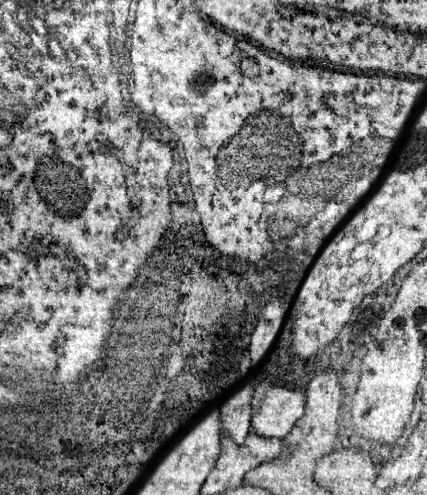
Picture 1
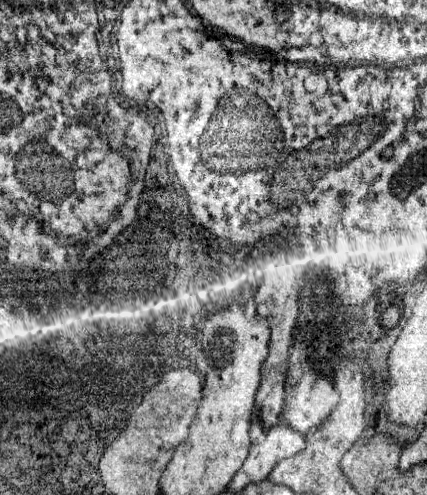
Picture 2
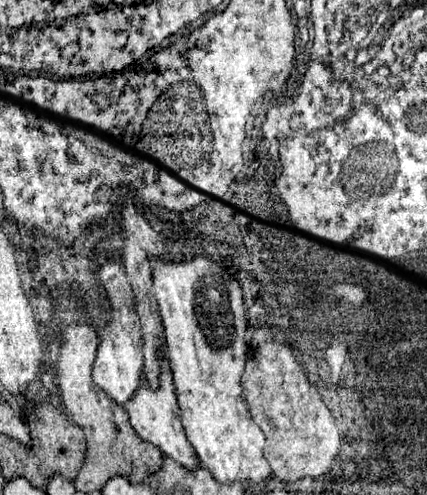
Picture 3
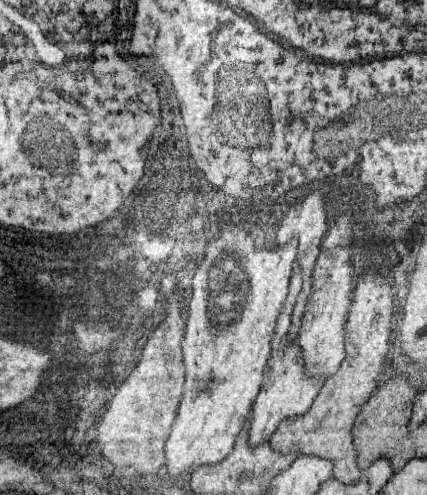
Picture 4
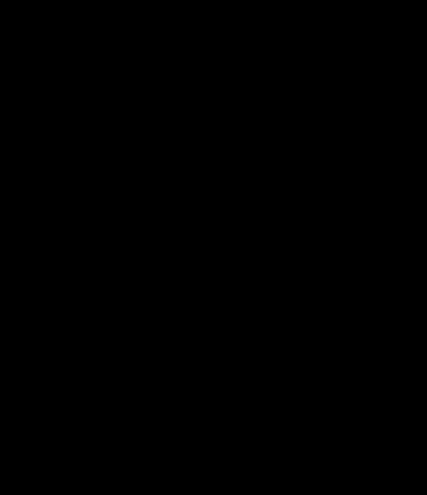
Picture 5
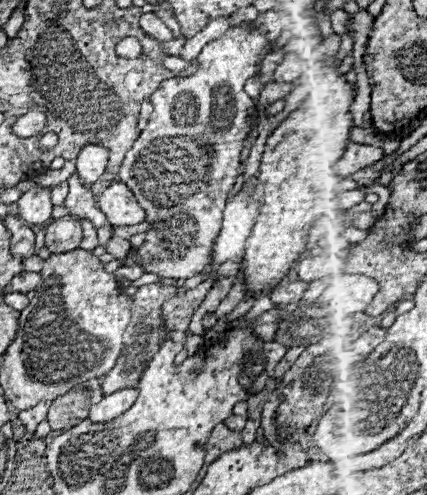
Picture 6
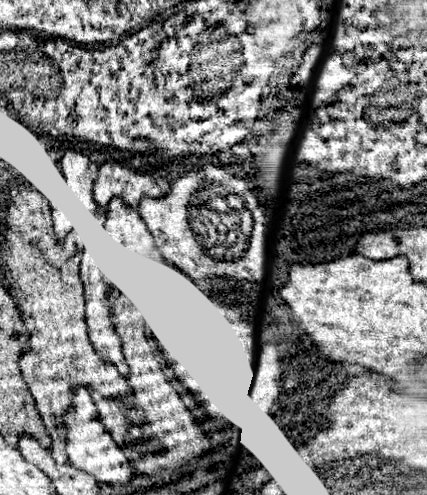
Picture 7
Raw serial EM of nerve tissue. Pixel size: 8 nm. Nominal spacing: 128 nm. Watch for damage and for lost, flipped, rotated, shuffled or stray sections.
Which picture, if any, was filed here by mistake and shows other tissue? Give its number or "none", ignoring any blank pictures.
6

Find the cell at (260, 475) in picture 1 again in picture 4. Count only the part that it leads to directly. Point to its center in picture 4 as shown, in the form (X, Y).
(327, 430)

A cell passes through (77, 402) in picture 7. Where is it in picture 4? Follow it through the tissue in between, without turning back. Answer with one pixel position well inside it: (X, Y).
(297, 486)

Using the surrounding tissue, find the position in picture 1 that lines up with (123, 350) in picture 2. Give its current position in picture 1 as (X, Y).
(130, 365)

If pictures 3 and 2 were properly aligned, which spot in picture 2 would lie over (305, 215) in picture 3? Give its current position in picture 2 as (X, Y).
(108, 207)

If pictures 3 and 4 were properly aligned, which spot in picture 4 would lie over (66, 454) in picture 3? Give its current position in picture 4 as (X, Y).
(362, 459)

